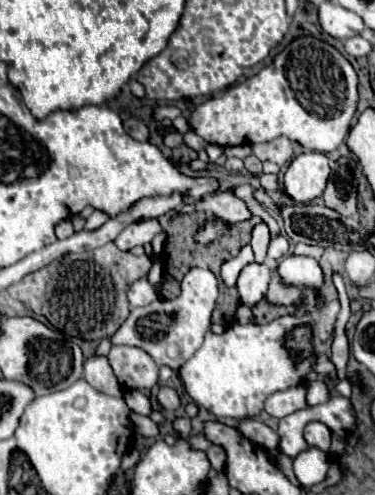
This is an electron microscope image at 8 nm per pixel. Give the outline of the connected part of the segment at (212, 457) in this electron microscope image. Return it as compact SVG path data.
M209 446L205 450L205 454L209 456L209 462L211 462L213 470L217 470L217 472L223 470L223 466L225 466L225 450L221 446Z

